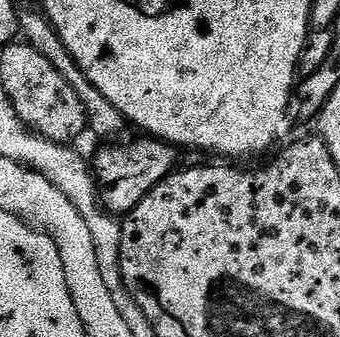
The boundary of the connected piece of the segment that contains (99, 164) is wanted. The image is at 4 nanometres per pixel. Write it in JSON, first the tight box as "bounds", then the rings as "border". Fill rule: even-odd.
{"bounds":[92,135,179,215],"border":[[[149,135],[139,136],[139,141],[130,141],[127,145],[118,145],[122,143],[106,143],[102,150],[92,157],[92,172],[94,180],[98,186],[98,200],[103,209],[111,215],[128,215],[136,206],[146,198],[147,193],[151,193],[165,177],[175,172],[179,164],[179,150],[166,141],[159,141]]]}

